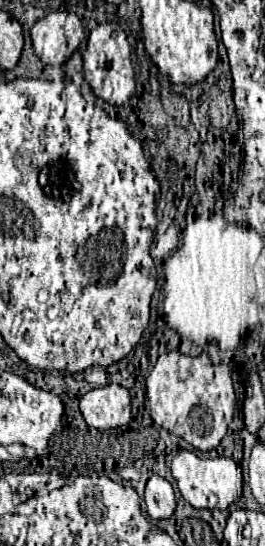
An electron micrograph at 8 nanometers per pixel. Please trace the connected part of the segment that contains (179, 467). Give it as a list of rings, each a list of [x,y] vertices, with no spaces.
[[[180,450],[172,460],[172,476],[176,478],[182,498],[197,509],[213,510],[219,500],[220,508],[228,508],[232,502],[236,502],[242,496],[242,470],[234,460],[224,456],[198,458],[190,450]]]

